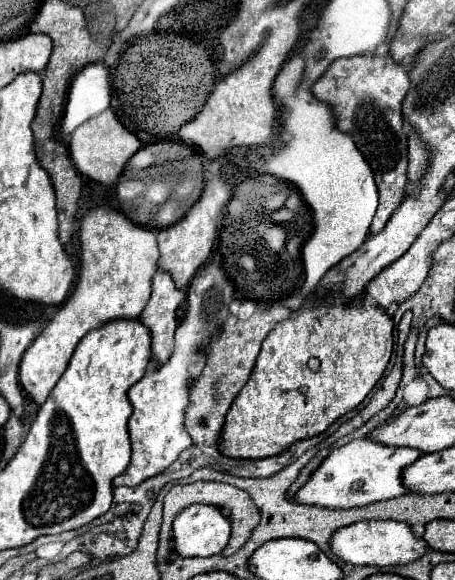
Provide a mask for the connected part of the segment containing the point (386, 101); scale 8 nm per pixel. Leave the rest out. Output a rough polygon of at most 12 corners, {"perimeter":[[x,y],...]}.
{"perimeter":[[336,59],[312,85],[374,171],[370,235],[404,201],[410,65]]}

